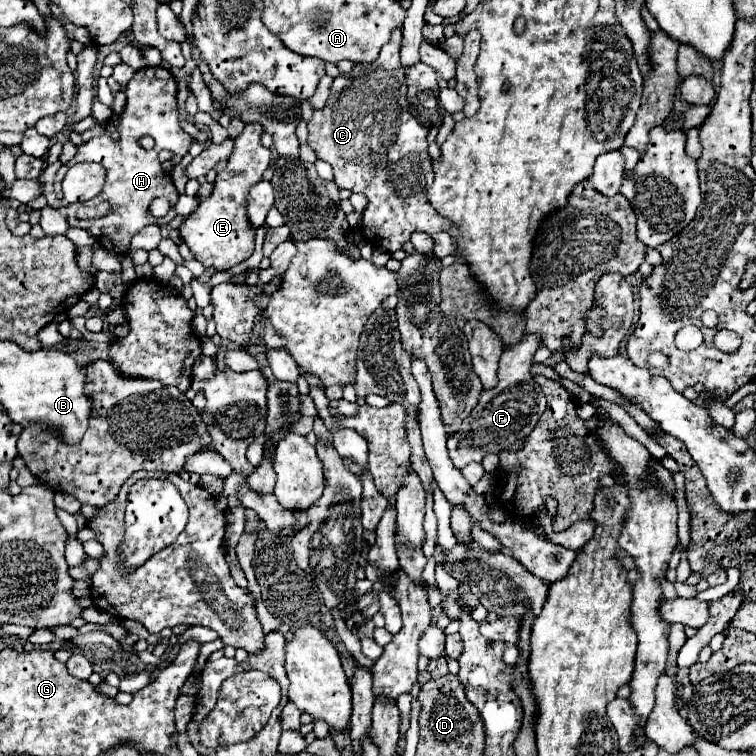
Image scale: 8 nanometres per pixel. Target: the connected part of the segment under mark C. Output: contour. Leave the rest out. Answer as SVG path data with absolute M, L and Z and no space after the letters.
M390 39L382 47L374 63L354 65L352 73L338 75L334 79L326 107L320 111L314 111L312 119L308 121L308 145L314 149L318 159L332 165L334 177L336 177L334 183L342 189L360 191L368 197L368 207L362 215L362 233L366 241L374 249L380 247L382 251L388 251L388 253L396 253L398 249L402 249L404 243L410 241L410 235L414 231L424 231L430 237L434 237L440 231L458 235L458 227L452 225L450 219L442 217L426 197L434 181L432 159L428 155L428 143L426 143L428 131L408 113L406 77L404 77L404 69L400 67L398 49L400 49L400 43Z

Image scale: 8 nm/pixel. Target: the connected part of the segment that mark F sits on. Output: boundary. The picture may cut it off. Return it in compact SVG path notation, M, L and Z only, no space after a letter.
M526 335L520 339L518 345L504 351L500 357L498 367L498 385L492 389L482 389L478 405L468 415L464 427L452 435L448 435L448 451L454 467L464 469L468 463L482 463L482 459L490 453L500 453L508 445L524 439L534 425L538 423L540 415L546 409L546 399L530 375L532 357L540 347L540 337Z

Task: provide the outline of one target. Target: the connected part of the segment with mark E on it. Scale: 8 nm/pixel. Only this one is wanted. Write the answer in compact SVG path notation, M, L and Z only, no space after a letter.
M246 125L242 135L234 139L234 151L228 159L228 167L218 173L212 195L198 205L194 213L182 223L180 237L196 255L204 267L216 267L218 271L228 271L240 261L254 253L254 227L248 219L248 193L262 181L262 173L272 161L272 149L260 143L260 125Z

